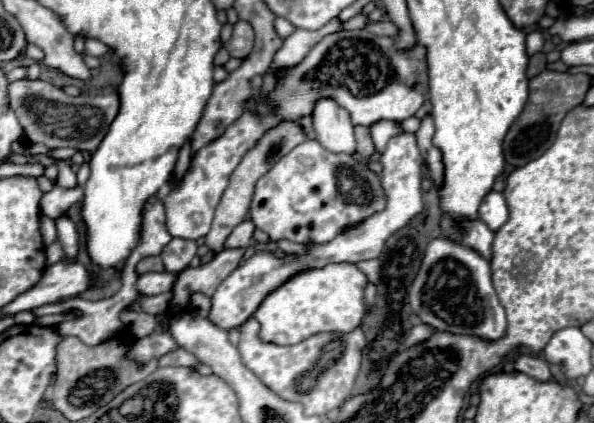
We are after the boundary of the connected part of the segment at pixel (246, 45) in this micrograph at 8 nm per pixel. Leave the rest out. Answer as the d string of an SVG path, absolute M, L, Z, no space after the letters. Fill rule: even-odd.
M238 22L234 26L232 38L224 44L224 48L230 52L232 58L246 58L250 50L254 48L254 30L248 22Z

